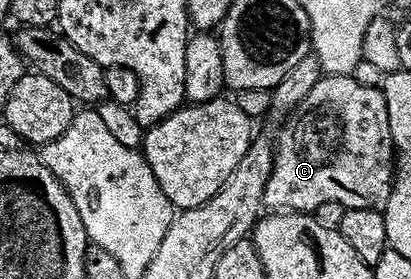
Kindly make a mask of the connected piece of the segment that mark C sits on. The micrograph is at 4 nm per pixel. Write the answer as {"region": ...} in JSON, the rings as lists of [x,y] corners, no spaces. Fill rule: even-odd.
{"region":[[[321,75],[320,81],[314,86],[314,90],[310,90],[310,94],[306,94],[306,98],[302,98],[302,102],[291,116],[283,121],[284,129],[280,132],[280,137],[275,137],[274,147],[274,166],[270,178],[266,182],[264,190],[263,207],[268,210],[283,210],[286,212],[307,212],[315,213],[318,206],[322,206],[322,202],[342,202],[344,209],[346,208],[379,208],[384,209],[386,202],[392,199],[392,181],[394,179],[394,149],[392,147],[392,135],[390,134],[390,118],[386,110],[386,98],[383,91],[379,87],[371,88],[368,84],[356,80],[355,75],[350,76],[329,76]]]}

